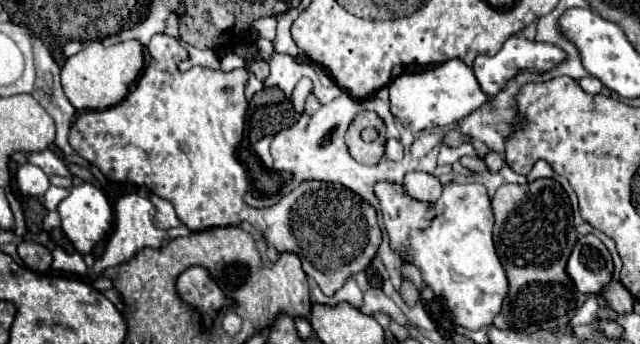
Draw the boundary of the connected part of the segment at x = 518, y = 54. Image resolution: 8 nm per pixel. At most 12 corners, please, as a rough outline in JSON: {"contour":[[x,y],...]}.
{"contour":[[509,37],[473,71],[497,95],[519,71],[547,71],[565,53],[555,45]]}

